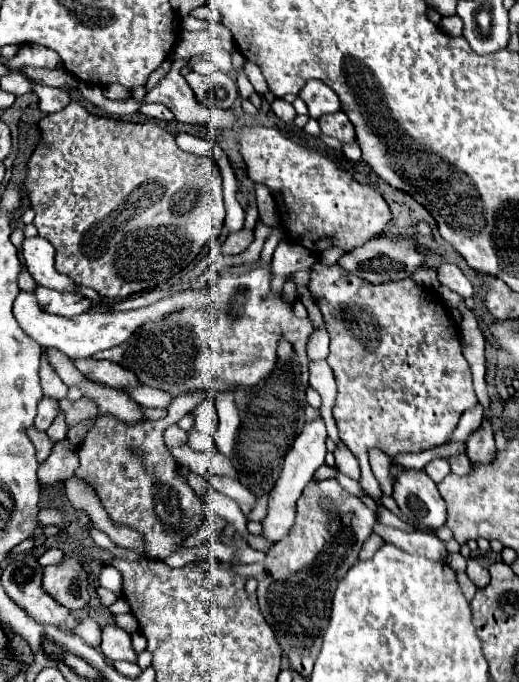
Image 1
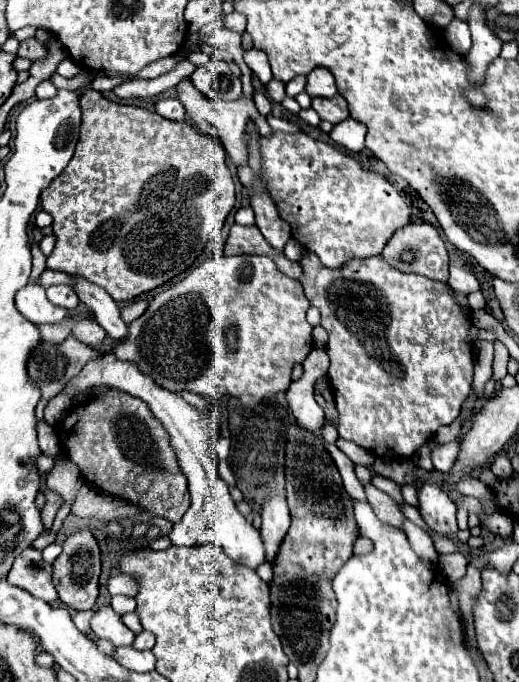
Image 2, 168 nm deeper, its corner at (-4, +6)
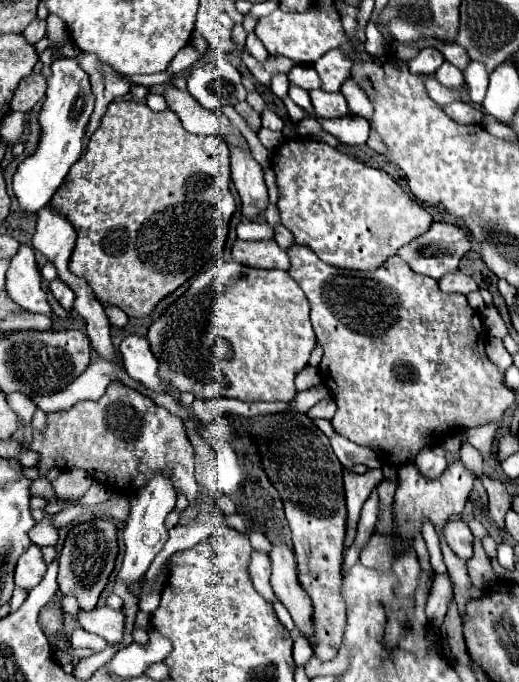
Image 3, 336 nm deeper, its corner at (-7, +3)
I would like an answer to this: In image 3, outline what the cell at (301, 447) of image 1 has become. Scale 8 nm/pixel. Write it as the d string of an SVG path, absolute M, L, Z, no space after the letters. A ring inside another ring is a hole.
M274 542L270 550L272 576L270 584L280 602L288 608L294 624L312 642L312 600L296 580L296 562L292 548L284 542Z

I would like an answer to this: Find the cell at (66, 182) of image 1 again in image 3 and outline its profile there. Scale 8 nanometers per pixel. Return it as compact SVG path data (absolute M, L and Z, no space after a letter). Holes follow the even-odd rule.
M116 100L108 106L106 114L100 120L100 126L94 130L94 134L88 140L86 152L80 156L80 160L76 164L72 164L64 184L56 190L50 204L52 204L52 210L62 214L74 226L74 230L78 234L68 268L90 284L90 288L96 292L100 302L114 304L114 306L122 308L128 316L136 316L136 318L148 316L164 296L168 296L178 286L182 286L188 278L192 278L196 272L200 272L204 262L210 256L214 256L214 252L218 248L224 246L226 236L228 236L230 216L236 210L236 200L230 192L230 152L228 152L228 146L224 144L224 140L220 140L218 136L196 136L196 134L186 132L180 118L172 110L152 112L146 104L138 104L138 102L130 102L130 100Z

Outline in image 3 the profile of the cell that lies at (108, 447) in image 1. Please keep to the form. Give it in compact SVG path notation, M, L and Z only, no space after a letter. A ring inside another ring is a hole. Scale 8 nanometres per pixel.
M118 382L110 384L106 388L106 394L96 402L84 400L74 404L70 410L48 414L46 432L34 432L30 448L40 454L40 474L46 474L48 468L82 468L96 482L108 484L114 492L120 492L120 488L144 488L156 474L164 472L172 480L176 494L184 494L188 502L194 502L198 496L198 484L194 480L194 456L192 448L188 448L182 420L170 414L166 408L158 406L152 398L144 396L142 392Z

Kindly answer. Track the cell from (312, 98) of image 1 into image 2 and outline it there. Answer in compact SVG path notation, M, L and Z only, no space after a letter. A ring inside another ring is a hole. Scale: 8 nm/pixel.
M317 67L307 75L307 87L305 91L311 97L333 97L337 95L337 85L333 79L333 73L325 67Z

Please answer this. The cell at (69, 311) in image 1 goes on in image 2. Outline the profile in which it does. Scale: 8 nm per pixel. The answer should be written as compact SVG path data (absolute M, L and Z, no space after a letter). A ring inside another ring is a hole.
M69 285L47 287L47 297L51 303L65 307L69 311L73 311L79 305L79 297L77 297L77 293L73 293L73 287L69 287Z

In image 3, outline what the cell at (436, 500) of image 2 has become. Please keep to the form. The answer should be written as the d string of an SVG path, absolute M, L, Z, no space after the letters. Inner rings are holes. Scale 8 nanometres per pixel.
M448 520L442 526L442 536L448 542L448 546L464 560L468 560L472 556L472 532L468 528L468 524L460 522L460 520Z

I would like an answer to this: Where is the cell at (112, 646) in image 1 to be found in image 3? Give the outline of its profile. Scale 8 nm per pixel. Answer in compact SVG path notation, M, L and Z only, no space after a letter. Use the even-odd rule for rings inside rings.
M108 606L94 608L92 612L82 612L78 624L92 634L102 636L110 644L118 644L124 640L124 614L118 610L112 610Z

